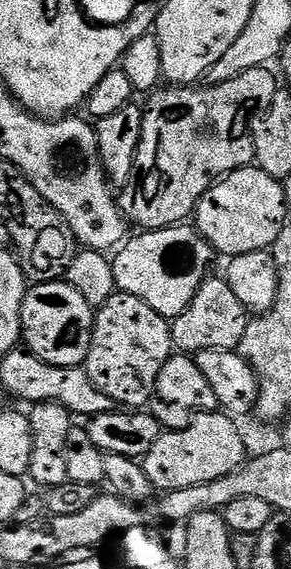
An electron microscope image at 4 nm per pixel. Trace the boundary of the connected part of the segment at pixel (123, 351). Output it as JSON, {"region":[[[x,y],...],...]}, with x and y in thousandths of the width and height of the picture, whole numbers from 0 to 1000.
{"region":[[[405,513],[330,547],[313,612],[285,649],[313,675],[326,675],[326,682],[340,682],[340,689],[405,715],[498,717],[526,705],[560,640],[574,640],[598,620],[584,561],[546,555],[546,548],[491,534],[478,520]]]}

